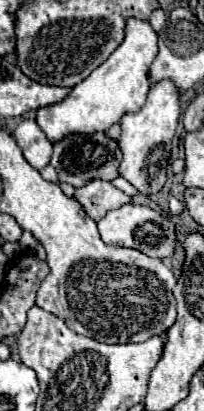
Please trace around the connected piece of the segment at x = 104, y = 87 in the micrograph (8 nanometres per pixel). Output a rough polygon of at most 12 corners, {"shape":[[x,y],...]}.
{"shape":[[126,18],[124,42],[64,102],[40,108],[50,142],[106,132],[144,106],[158,32]]}

